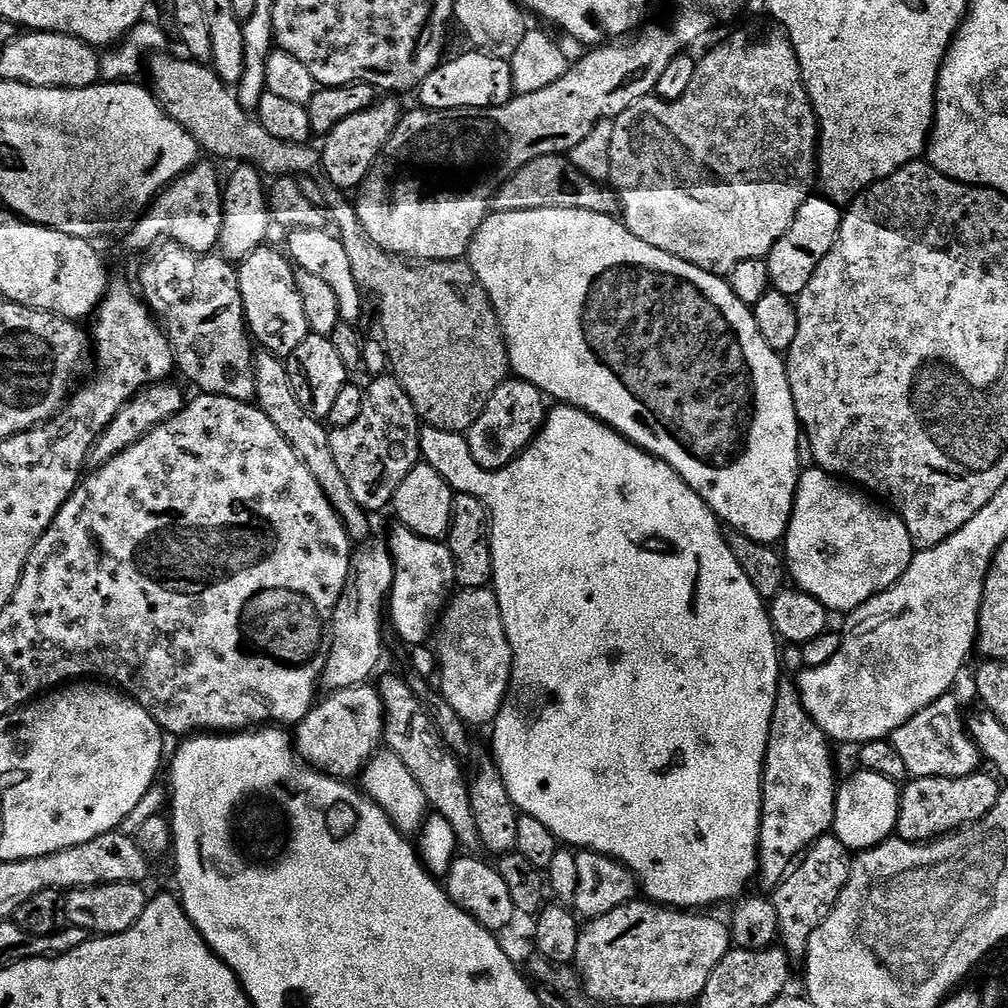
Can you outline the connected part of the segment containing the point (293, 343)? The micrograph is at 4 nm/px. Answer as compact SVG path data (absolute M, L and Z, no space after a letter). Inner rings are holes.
M261 246L251 252L238 268L244 319L249 333L263 351L287 358L308 337L310 325L306 318L306 306L302 306L302 294L298 292L296 268L292 260L283 251L275 252L268 247Z

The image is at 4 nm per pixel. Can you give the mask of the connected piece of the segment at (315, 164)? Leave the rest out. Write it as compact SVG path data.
M158 52L151 57L153 58L150 62L151 91L162 108L195 138L196 143L207 155L210 153L218 158L236 160L232 162L247 162L257 167L263 175L272 178L313 175L321 169L321 151L317 147L312 148L313 145L310 144L282 142L274 134L270 134L265 127L262 127L259 119L245 111L235 93L217 75L214 68L199 64L191 58L182 57L182 59L168 55L166 52Z

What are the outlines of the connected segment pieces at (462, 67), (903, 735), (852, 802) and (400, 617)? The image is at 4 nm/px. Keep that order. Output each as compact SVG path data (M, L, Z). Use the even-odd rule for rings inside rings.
M467 50L453 60L445 59L421 82L419 103L433 112L459 108L497 108L512 99L512 65L507 59L486 51Z
M949 694L938 698L930 706L926 706L910 722L898 726L890 739L894 750L898 750L906 762L906 770L912 778L962 778L979 772L982 768L980 747L972 740L972 733L968 731L966 712L960 709L955 695Z
M856 770L845 784L843 781L839 785L832 832L856 854L878 846L895 833L900 813L901 791L901 785L895 780L882 774Z
M401 524L395 527L388 536L395 568L395 580L388 600L388 618L391 627L393 624L408 646L422 646L431 639L439 623L451 593L450 588L455 585L456 567L453 555L443 541L424 539Z

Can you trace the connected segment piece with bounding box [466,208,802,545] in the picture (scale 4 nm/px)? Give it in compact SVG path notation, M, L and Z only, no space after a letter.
M565 208L492 212L474 234L466 259L494 306L508 347L508 363L519 379L533 384L545 397L552 399L553 396L553 401L589 412L629 442L637 444L643 452L666 462L707 502L729 529L763 544L775 545L783 541L788 533L802 471L800 419L796 417L794 398L790 394L785 357L766 346L766 338L762 338L762 330L758 330L755 311L736 297L725 277L702 270L674 254L666 254L666 250L658 250L658 246L642 242L642 238L634 238L634 234L630 234L628 227L616 216Z

